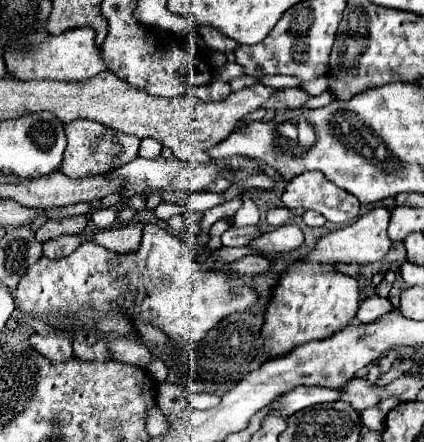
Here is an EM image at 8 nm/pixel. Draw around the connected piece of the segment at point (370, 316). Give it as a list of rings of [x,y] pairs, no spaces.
[[[376,295],[376,297],[368,297],[368,299],[362,301],[356,319],[358,319],[358,323],[362,323],[362,325],[372,323],[372,321],[376,321],[378,317],[382,317],[386,311],[390,311],[390,307],[392,307],[392,303],[390,303],[388,299],[384,299],[384,297],[378,297],[378,295]]]

